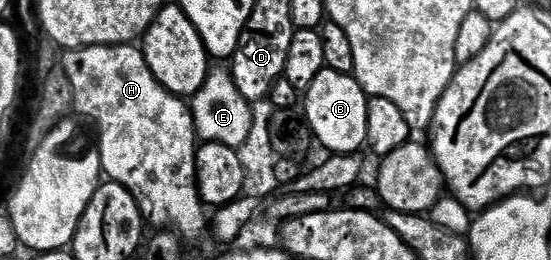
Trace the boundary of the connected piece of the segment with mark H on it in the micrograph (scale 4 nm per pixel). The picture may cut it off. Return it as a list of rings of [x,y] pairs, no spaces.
[[[124,44],[122,46],[83,46],[80,50],[69,50],[62,55],[61,69],[67,73],[69,80],[73,84],[73,92],[75,93],[74,109],[80,110],[87,118],[92,118],[99,125],[99,143],[97,149],[99,159],[103,165],[103,174],[110,181],[123,185],[129,193],[135,195],[135,200],[143,214],[144,223],[155,225],[155,228],[162,228],[167,232],[174,232],[182,236],[188,243],[195,242],[204,233],[209,230],[209,214],[203,204],[203,197],[199,191],[197,184],[197,164],[195,163],[195,152],[197,149],[197,131],[195,128],[195,118],[191,114],[190,105],[180,95],[171,94],[157,80],[157,76],[153,76],[153,72],[149,68],[149,64],[145,60],[142,49],[135,44]]]

